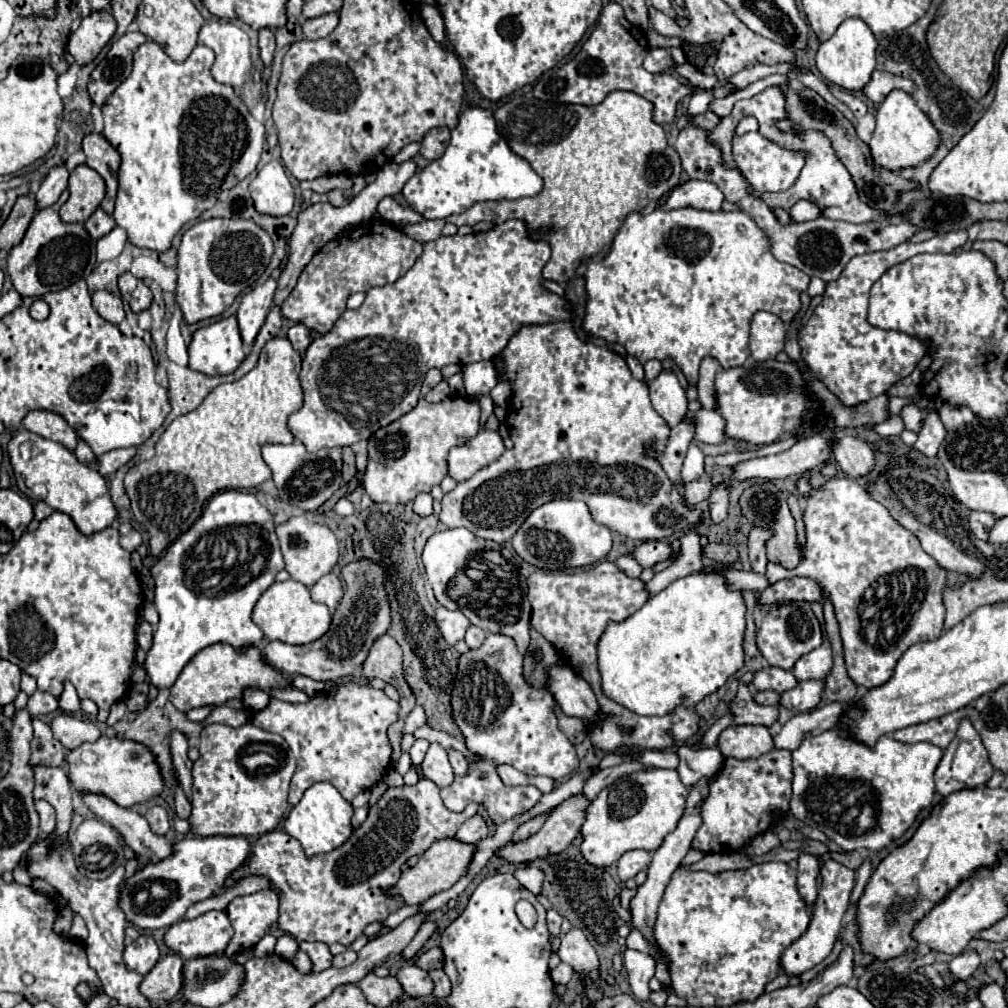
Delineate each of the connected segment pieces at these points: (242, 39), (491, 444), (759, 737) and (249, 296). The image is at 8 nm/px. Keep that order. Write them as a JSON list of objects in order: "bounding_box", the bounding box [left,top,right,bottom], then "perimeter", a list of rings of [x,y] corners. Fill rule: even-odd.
[{"bounding_box":[199,20,251,88],"perimeter":[[[207,20],[199,30],[199,42],[215,52],[211,76],[233,88],[247,82],[251,70],[249,36],[227,20]]]},{"bounding_box":[447,430,505,482],"perimeter":[[[481,430],[477,436],[469,438],[465,444],[459,444],[457,448],[449,450],[449,456],[447,456],[449,476],[457,482],[469,480],[477,470],[497,460],[503,454],[503,450],[505,446],[501,442],[499,432]]]},{"bounding_box":[717,724,775,760],"perimeter":[[[731,724],[721,732],[717,748],[725,758],[733,756],[737,760],[749,760],[749,758],[759,758],[765,752],[771,752],[775,744],[773,736],[765,726]]]},{"bounding_box":[237,278,277,346],"perimeter":[[[269,278],[265,284],[255,286],[251,292],[247,292],[241,298],[239,310],[237,310],[237,320],[239,320],[239,330],[241,330],[243,344],[247,344],[247,346],[253,344],[257,332],[265,324],[267,312],[273,304],[275,288],[277,288],[277,280]]]}]

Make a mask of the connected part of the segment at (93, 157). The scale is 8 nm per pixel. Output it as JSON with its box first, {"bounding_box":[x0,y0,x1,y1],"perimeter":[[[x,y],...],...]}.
{"bounding_box":[83,134,121,214],"perimeter":[[[87,134],[83,138],[83,152],[87,156],[87,166],[99,172],[107,184],[107,192],[101,202],[101,208],[107,214],[111,214],[117,194],[117,172],[121,164],[119,152],[101,134]]]}

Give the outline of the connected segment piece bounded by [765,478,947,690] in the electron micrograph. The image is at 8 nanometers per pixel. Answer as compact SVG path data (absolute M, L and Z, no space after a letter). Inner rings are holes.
M831 478L823 484L821 490L815 490L809 496L805 510L805 528L807 552L801 564L795 570L785 570L783 566L769 562L765 576L769 584L793 576L815 578L829 592L829 598L837 610L837 622L841 628L841 640L845 650L845 664L851 680L865 690L883 686L893 676L897 660L911 644L935 640L941 636L945 618L941 594L945 588L947 570L937 566L937 562L923 552L917 536L899 526L891 518L887 508L869 498L865 488L853 478ZM891 628L897 628L895 636L891 634Z

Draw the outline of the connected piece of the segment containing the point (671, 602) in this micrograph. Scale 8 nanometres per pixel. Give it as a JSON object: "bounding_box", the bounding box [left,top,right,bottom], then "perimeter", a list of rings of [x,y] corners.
{"bounding_box":[597,572,745,716],"perimeter":[[[707,572],[707,574],[689,574],[685,578],[679,578],[675,582],[671,582],[665,590],[661,590],[659,594],[651,596],[633,616],[629,616],[623,622],[609,622],[605,634],[599,640],[597,646],[597,656],[599,656],[599,672],[601,672],[601,684],[603,684],[603,692],[607,698],[615,700],[617,704],[629,708],[631,712],[639,714],[639,716],[665,716],[669,712],[673,712],[677,706],[695,706],[699,700],[703,700],[705,696],[709,696],[711,692],[715,692],[717,688],[721,688],[729,676],[733,676],[737,670],[743,668],[743,638],[745,638],[745,600],[741,590],[731,590],[729,582],[723,574],[715,574],[715,572]]]}

